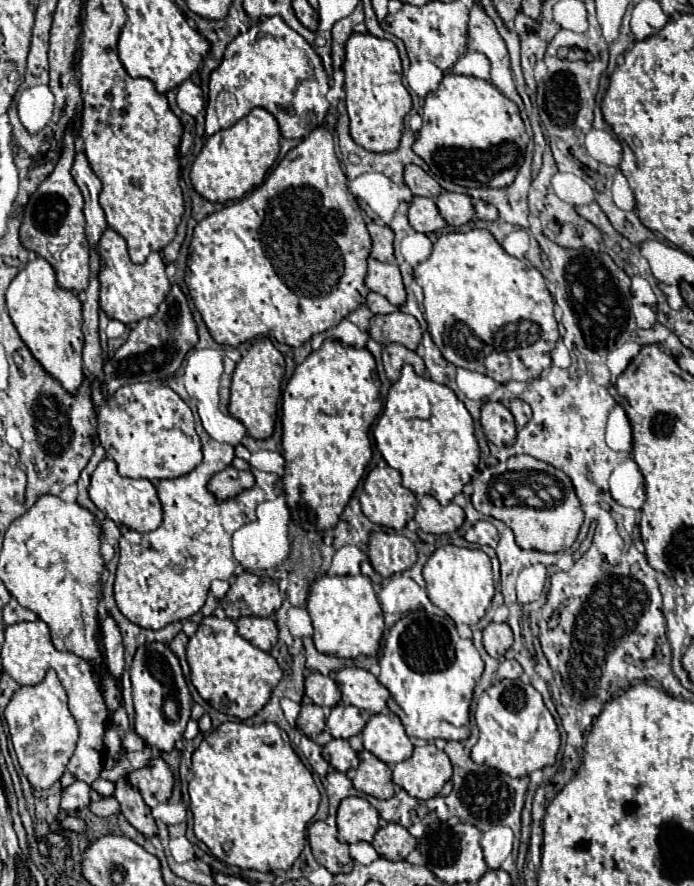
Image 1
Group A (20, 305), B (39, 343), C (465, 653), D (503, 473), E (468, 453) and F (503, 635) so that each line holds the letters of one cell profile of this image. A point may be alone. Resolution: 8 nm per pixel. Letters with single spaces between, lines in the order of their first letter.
A B
C
D
E
F

